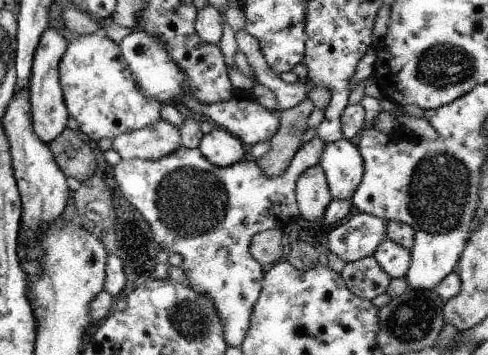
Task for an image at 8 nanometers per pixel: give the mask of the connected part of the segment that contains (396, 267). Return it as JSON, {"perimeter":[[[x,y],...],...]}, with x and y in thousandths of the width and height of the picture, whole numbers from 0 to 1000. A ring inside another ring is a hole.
{"perimeter":[[[793,670],[775,687],[762,718],[801,786],[832,777],[840,746],[840,704],[836,699],[818,693]]]}

